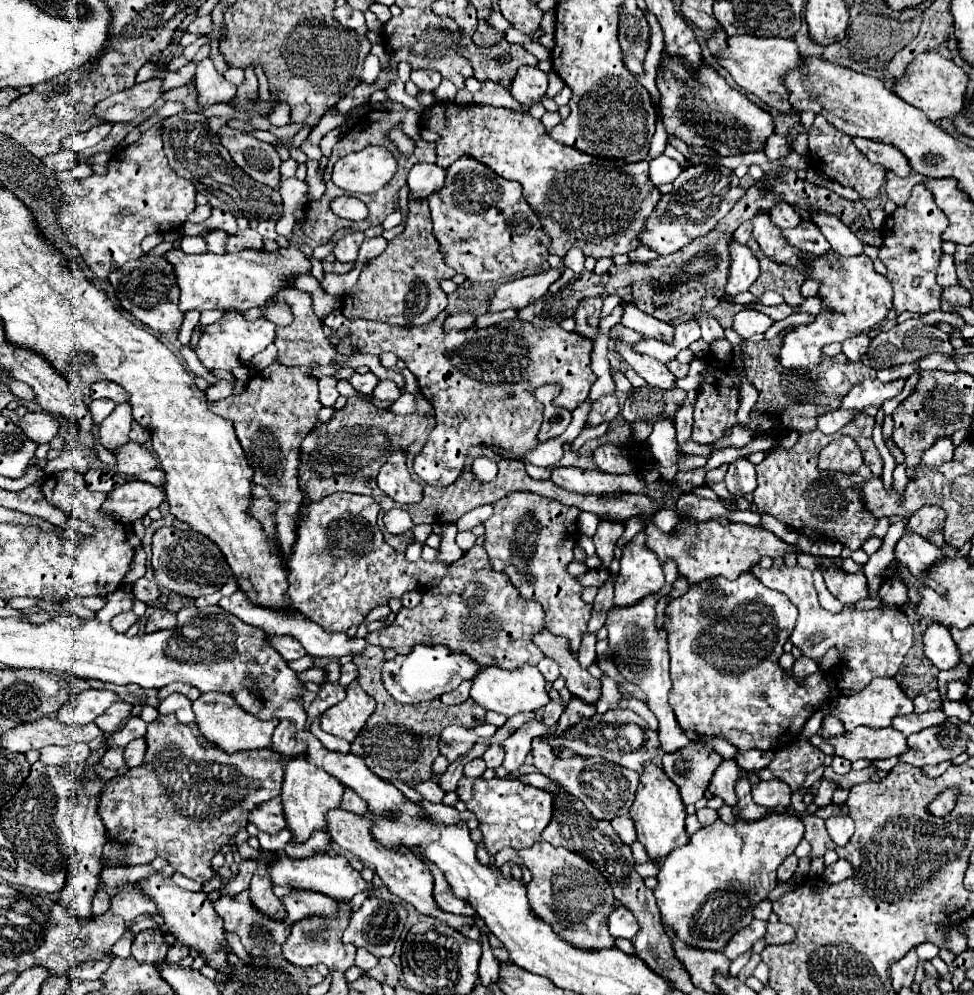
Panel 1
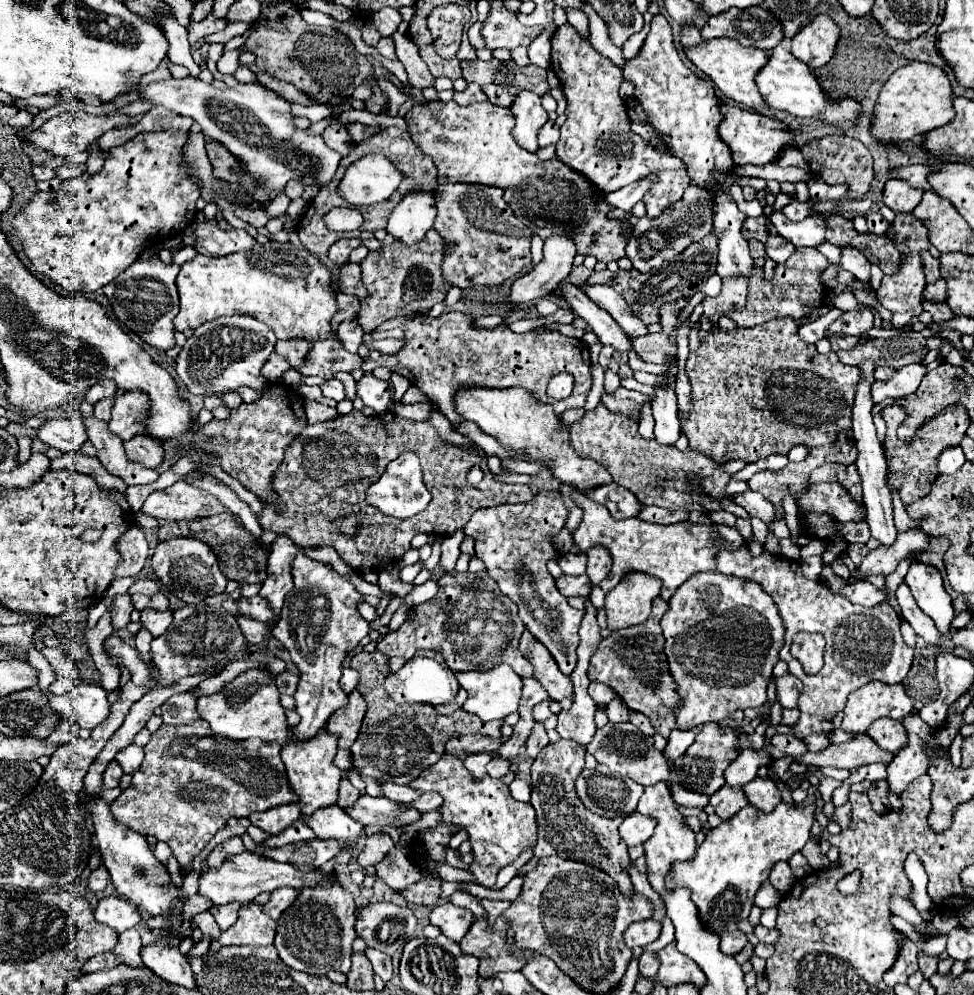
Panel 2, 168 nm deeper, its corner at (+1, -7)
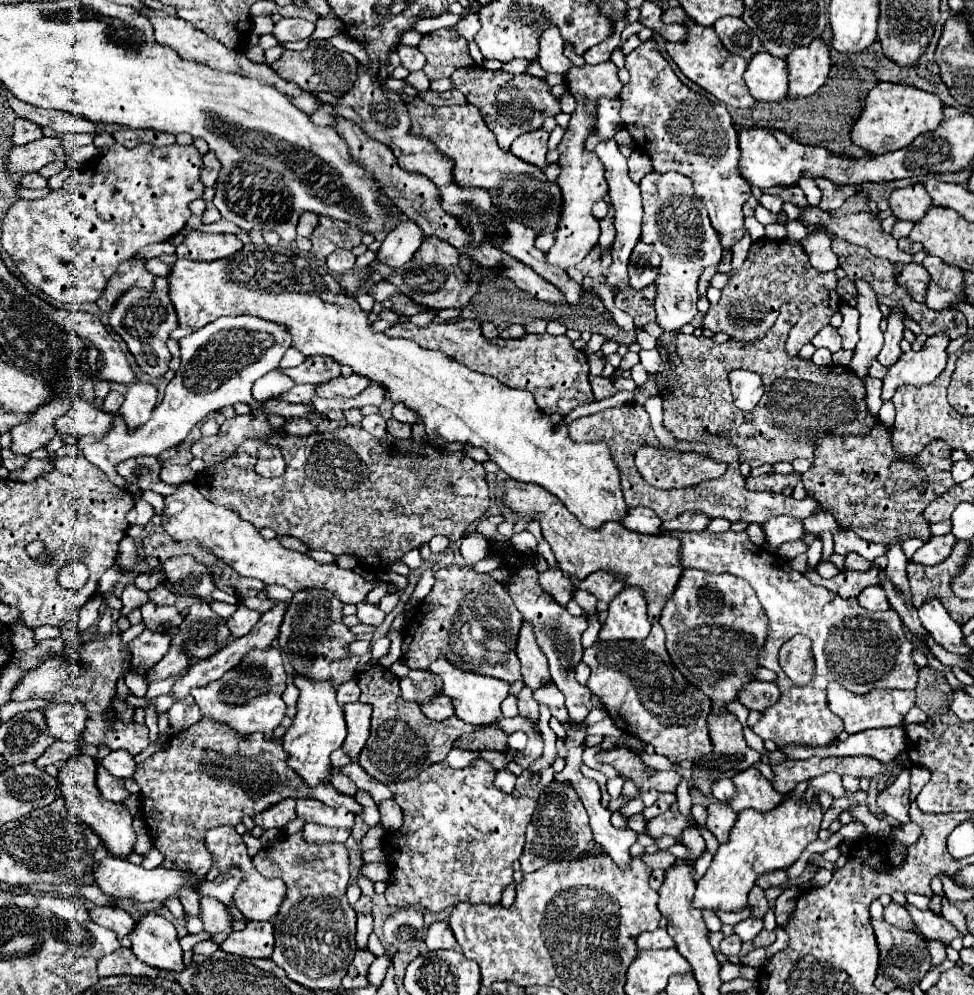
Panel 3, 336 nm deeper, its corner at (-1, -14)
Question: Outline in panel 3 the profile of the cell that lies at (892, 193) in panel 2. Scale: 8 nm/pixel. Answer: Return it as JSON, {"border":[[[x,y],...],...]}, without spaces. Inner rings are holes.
{"border":[[[921,184],[899,188],[891,194],[889,206],[901,220],[921,220],[931,208],[931,196]]]}

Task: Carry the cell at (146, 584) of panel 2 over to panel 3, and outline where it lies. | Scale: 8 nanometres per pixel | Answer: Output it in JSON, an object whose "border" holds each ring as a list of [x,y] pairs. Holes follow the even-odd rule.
{"border":[[[158,566],[153,571],[147,571],[138,575],[135,579],[135,585],[140,590],[145,590],[146,592],[149,592],[149,590],[153,590],[153,588],[156,588],[165,580],[165,572],[163,572],[163,568],[161,568],[161,566]]]}

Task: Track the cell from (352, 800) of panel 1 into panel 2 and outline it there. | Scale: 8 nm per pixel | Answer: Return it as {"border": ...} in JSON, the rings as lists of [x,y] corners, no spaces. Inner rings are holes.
{"border":[[[343,775],[341,785],[339,785],[339,801],[337,801],[337,805],[339,805],[341,809],[347,809],[347,807],[351,807],[351,805],[359,799],[359,795],[361,795],[361,793],[349,783],[347,775]]]}

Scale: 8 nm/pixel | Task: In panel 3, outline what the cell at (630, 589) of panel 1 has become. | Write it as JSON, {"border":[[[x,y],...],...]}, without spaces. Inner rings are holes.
{"border":[[[627,586],[613,598],[607,610],[607,620],[599,630],[601,640],[645,640],[651,622],[647,618],[647,602],[641,588]]]}

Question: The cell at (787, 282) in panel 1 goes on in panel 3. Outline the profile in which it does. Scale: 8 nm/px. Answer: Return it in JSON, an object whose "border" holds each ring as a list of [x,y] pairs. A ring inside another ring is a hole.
{"border":[[[761,238],[751,244],[749,256],[743,266],[729,274],[729,282],[721,290],[719,302],[711,304],[707,314],[703,316],[703,328],[711,330],[713,334],[725,332],[733,340],[759,340],[775,324],[779,308],[787,302],[793,302],[801,310],[801,322],[791,328],[785,350],[789,356],[797,356],[799,350],[809,344],[823,326],[829,324],[831,316],[839,312],[841,300],[835,288],[835,272],[817,272],[809,264],[809,258],[805,256],[801,244],[793,244],[789,240]]]}

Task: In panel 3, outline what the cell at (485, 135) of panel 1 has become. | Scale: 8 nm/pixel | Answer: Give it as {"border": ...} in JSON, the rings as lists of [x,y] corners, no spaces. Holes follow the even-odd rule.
{"border":[[[413,98],[407,104],[407,108],[409,108],[413,132],[437,142],[439,152],[455,160],[453,176],[459,186],[499,190],[489,194],[493,196],[493,204],[501,214],[519,220],[521,224],[533,228],[535,232],[541,234],[555,232],[561,210],[559,186],[551,184],[537,166],[525,164],[523,160],[517,160],[517,156],[513,156],[511,152],[501,150],[497,146],[493,132],[481,120],[481,114],[473,104],[435,108],[423,102],[421,98]]]}

